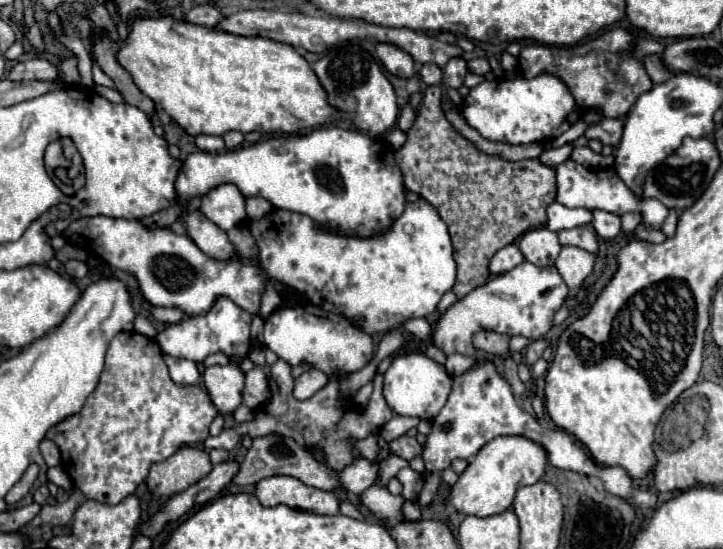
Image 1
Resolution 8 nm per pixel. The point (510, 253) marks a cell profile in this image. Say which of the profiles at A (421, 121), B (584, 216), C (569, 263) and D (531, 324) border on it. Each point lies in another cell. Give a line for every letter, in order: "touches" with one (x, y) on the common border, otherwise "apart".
A: touches (495, 253)
B: apart
C: apart
D: touches (508, 270)

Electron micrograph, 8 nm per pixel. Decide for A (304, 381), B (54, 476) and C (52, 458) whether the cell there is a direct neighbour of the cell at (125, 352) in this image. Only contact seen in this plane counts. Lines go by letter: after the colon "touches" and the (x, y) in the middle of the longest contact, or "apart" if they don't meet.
A: apart
B: touches (67, 474)
C: touches (58, 448)

